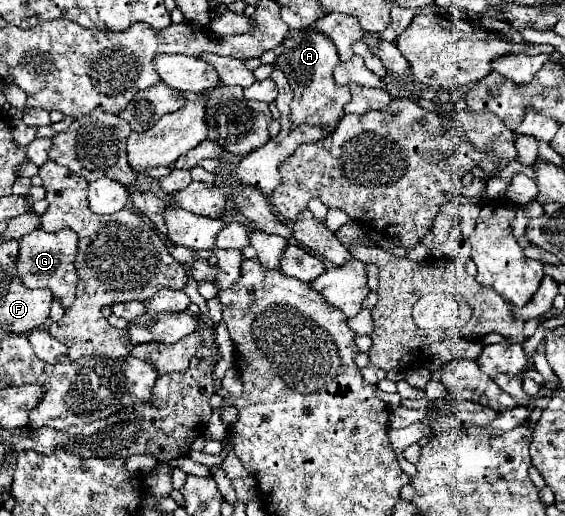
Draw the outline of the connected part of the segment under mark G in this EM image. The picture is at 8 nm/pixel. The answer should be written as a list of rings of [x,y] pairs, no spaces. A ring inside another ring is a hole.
[[[34,230],[32,234],[20,240],[20,260],[18,260],[18,274],[26,288],[48,288],[52,290],[54,298],[62,300],[62,306],[68,308],[74,302],[76,292],[76,232],[60,230],[60,232],[44,232]]]

